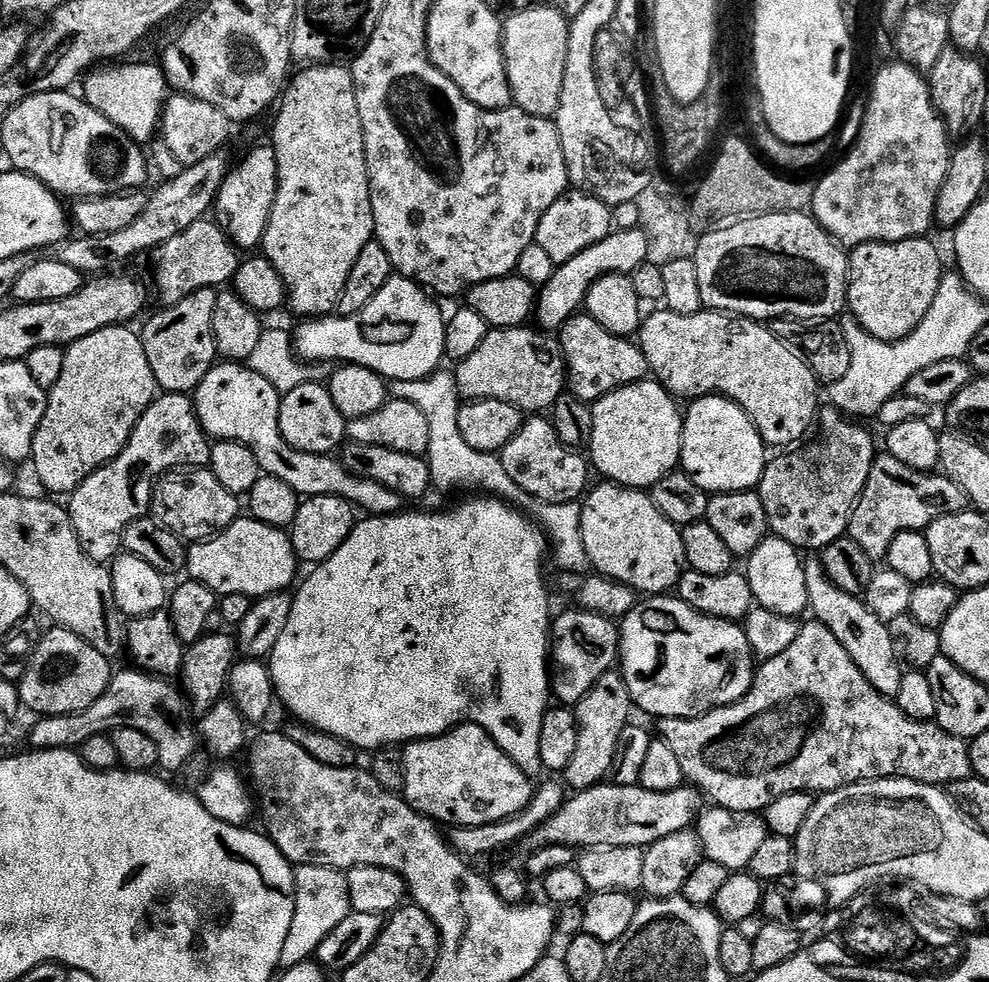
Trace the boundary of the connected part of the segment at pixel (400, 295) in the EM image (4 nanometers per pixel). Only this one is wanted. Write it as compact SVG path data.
M396 274L353 316L333 314L308 318L294 332L294 351L305 362L340 360L341 365L357 364L374 370L385 381L426 378L445 363L445 313L436 309L437 301L414 281Z

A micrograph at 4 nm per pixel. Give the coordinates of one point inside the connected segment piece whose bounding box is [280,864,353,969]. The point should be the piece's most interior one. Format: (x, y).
(322, 900)

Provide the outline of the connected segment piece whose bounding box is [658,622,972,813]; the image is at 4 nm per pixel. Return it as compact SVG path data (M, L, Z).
M815 622L805 623L801 627L798 639L783 654L778 654L778 658L765 660L755 669L750 690L738 702L715 708L701 716L691 716L690 718L666 716L659 721L659 724L659 739L665 740L670 746L670 750L674 750L674 755L678 757L678 763L682 766L685 781L703 793L707 799L709 796L715 807L726 810L763 813L764 809L770 806L770 802L774 802L774 798L782 798L782 794L794 794L795 792L823 794L845 788L851 784L865 784L868 780L913 780L923 784L951 786L954 782L964 780L967 776L972 775L969 741L942 730L934 722L911 720L906 714L902 714L902 710L898 710L895 699L880 696L878 690L874 690L874 686L870 686L870 682L866 682L862 670L858 670L858 666L854 666L854 658L850 658L850 654L846 654L842 642L838 642L838 638L834 638L834 634L830 634L830 630L826 630L826 626Z

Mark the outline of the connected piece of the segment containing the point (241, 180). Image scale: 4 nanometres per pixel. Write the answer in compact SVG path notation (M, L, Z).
M270 146L254 149L237 168L235 165L229 171L228 177L222 182L220 193L216 196L214 219L237 249L256 250L263 245L277 190L278 158L276 151Z

